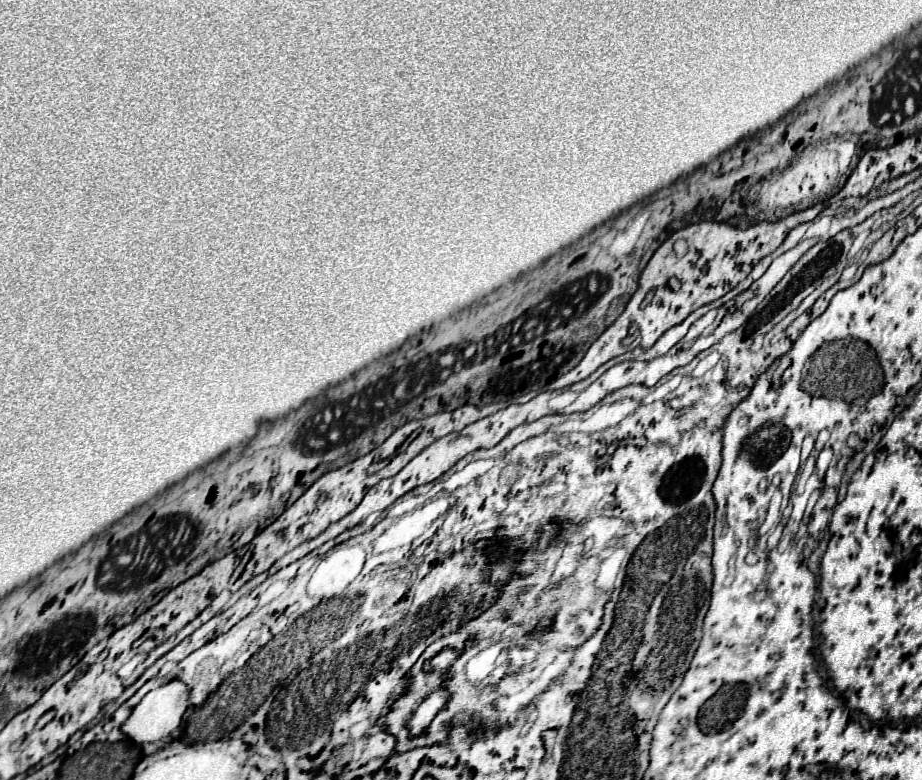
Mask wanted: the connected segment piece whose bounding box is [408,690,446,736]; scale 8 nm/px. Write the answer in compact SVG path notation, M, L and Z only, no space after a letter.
M436 690L434 694L430 694L430 696L416 708L416 712L410 716L410 720L408 720L410 734L412 734L412 736L422 734L422 730L430 724L430 720L432 720L434 714L442 708L444 702L446 702L444 690Z

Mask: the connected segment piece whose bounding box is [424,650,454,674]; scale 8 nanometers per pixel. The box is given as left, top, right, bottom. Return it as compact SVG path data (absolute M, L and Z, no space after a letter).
M444 650L444 652L440 652L438 656L434 656L424 668L426 670L436 670L436 674L440 674L440 672L444 672L444 668L448 668L450 666L450 660L454 658L454 652L452 650Z

